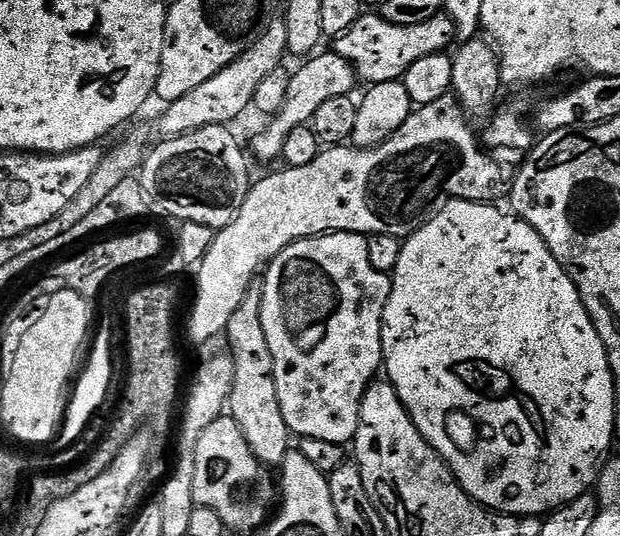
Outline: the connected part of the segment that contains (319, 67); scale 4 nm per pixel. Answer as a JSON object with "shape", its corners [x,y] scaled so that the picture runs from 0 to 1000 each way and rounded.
{"shape":[[[516,97],[498,106],[489,119],[479,121],[484,123],[479,131],[474,131],[468,164],[461,164],[461,187],[455,201],[442,215],[442,235],[452,241],[448,250],[432,241],[418,248],[403,269],[405,285],[408,280],[423,300],[439,302],[452,295],[458,252],[474,239],[498,233],[506,209],[513,209],[513,201],[519,196],[519,187],[532,187],[539,179],[563,179],[569,174],[568,166],[577,160],[574,129],[556,108],[539,97],[523,99]]]}

